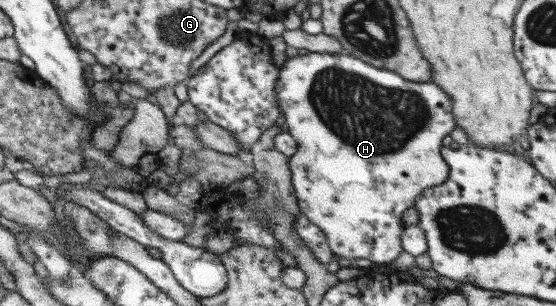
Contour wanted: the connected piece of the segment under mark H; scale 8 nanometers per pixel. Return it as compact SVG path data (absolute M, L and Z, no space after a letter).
M310 52L307 55L298 55L288 58L283 66L282 78L278 80L278 96L281 99L283 114L287 119L287 125L294 137L299 139L300 148L298 154L291 158L290 164L293 167L293 178L299 197L299 204L302 211L317 223L327 233L329 242L337 256L347 257L353 260L370 259L376 264L389 264L394 261L403 250L400 231L400 213L414 207L414 199L421 196L421 193L435 185L443 184L449 176L449 165L443 159L444 137L452 133L456 127L455 119L452 119L450 99L448 95L434 83L412 83L402 79L395 70L380 69L358 57L340 53L316 53Z

